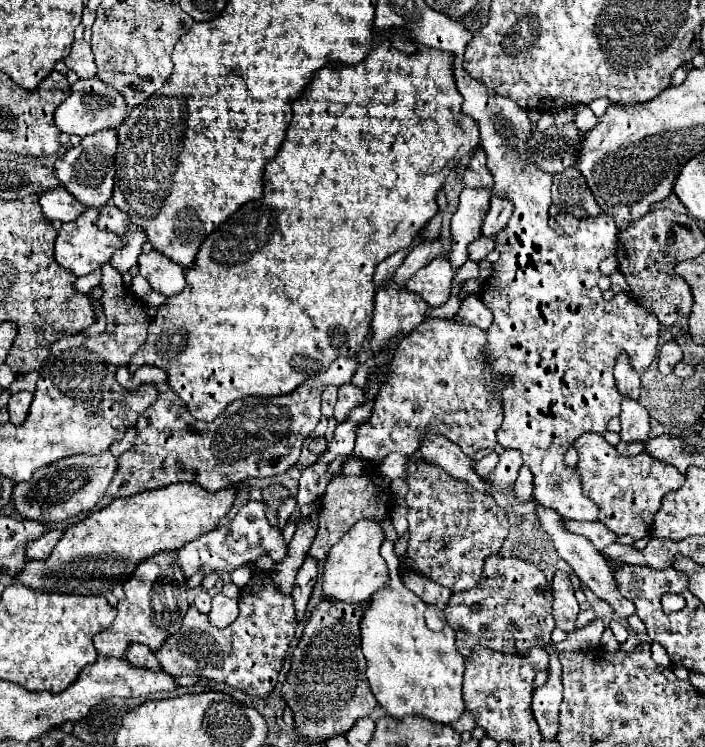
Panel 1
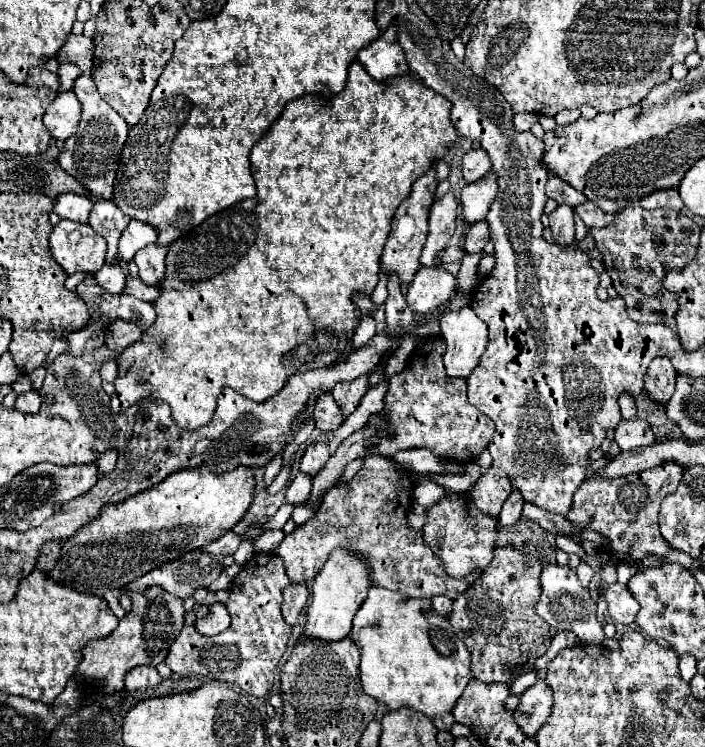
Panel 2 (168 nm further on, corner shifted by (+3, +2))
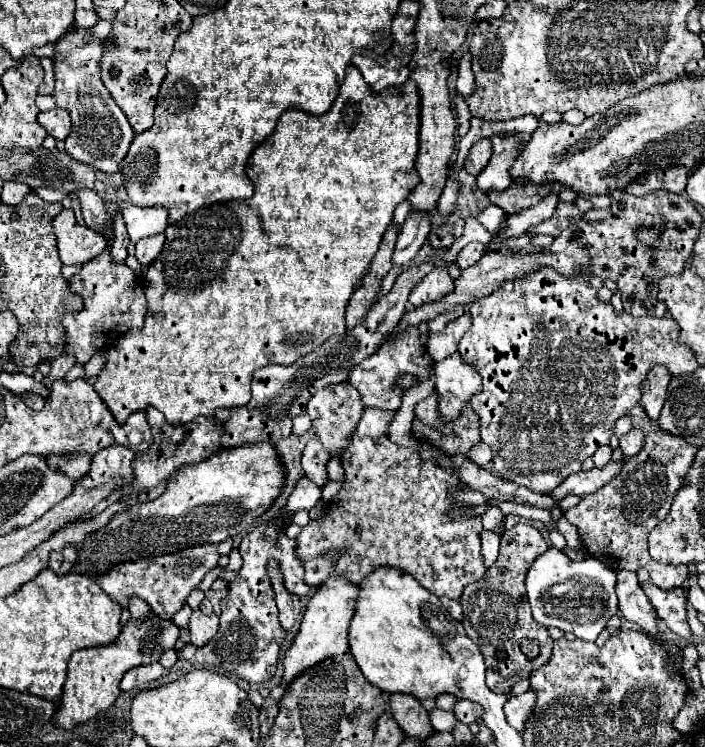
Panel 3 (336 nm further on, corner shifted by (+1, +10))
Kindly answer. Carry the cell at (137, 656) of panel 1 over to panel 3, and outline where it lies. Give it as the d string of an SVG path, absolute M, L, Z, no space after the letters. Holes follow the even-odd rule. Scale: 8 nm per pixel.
M155 662L149 666L137 666L133 670L129 670L123 680L121 680L121 690L133 690L133 688L143 688L153 680L159 680L165 674L165 668Z

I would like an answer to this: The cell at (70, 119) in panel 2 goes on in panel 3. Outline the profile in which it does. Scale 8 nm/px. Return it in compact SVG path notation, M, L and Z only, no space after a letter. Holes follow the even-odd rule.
M53 108L53 110L47 110L47 112L39 112L37 120L55 140L65 140L69 136L71 118L69 118L67 110Z

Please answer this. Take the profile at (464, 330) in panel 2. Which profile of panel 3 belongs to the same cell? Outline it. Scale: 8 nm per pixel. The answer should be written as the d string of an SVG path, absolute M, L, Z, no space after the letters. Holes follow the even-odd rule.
M451 354L449 358L437 362L435 366L435 388L441 394L439 410L445 418L459 416L465 402L471 400L475 392L481 390L481 376L473 366L461 362L461 354Z

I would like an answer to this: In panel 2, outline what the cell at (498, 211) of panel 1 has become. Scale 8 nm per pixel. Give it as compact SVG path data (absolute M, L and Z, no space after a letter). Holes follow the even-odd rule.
M485 220L475 222L467 228L467 236L465 236L467 254L479 254L487 242L489 242L489 228L487 228Z

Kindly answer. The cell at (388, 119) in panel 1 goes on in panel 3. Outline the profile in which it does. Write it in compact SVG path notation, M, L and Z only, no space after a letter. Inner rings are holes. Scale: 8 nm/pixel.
M349 64L347 78L341 84L339 96L333 102L331 110L325 114L307 114L297 108L289 108L281 114L275 132L261 142L247 160L245 172L251 178L255 186L255 194L251 200L231 200L231 202L217 202L205 208L199 208L193 214L187 214L183 220L169 224L165 230L165 246L163 252L157 256L157 260L147 268L145 274L145 296L147 296L147 316L145 326L129 330L123 334L111 348L107 356L105 370L97 376L97 382L93 388L99 392L103 402L113 412L115 420L119 424L125 424L127 416L131 412L145 410L147 406L155 406L161 410L169 424L181 426L191 422L197 416L213 416L219 408L235 408L245 406L251 398L251 380L253 370L269 364L281 364L289 366L301 356L313 352L317 346L321 346L331 336L345 334L345 312L351 294L355 292L357 282L365 276L365 272L371 266L373 256L379 250L379 244L383 240L385 230L391 224L393 210L397 204L401 204L409 192L419 184L419 174L415 172L415 158L417 158L417 140L419 140L419 128L421 128L421 98L417 84L413 80L407 80L403 86L397 88L385 88L379 94L375 90L369 90L369 84L361 78L361 72Z

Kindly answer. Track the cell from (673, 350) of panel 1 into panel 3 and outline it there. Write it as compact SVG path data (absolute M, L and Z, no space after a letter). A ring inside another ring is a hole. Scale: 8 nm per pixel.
M657 364L649 370L649 374L641 386L641 392L643 392L641 404L651 420L659 418L659 412L661 412L663 402L667 398L667 384L671 378L673 376L669 374L669 370L665 370L665 366Z

